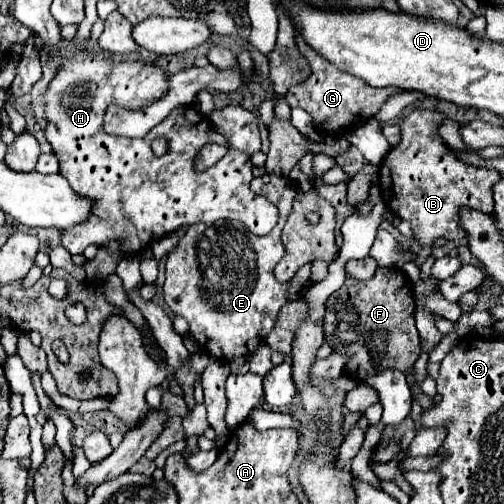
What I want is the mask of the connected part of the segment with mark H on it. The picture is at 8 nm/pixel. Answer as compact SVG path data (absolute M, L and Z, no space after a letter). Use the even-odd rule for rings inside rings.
M86 49L76 51L70 57L66 55L60 57L60 69L44 93L44 113L46 113L44 135L54 149L54 155L58 157L60 175L68 179L70 187L80 197L92 201L92 213L82 225L62 229L60 243L70 255L84 253L88 245L104 247L106 251L118 257L138 255L144 249L148 249L154 241L178 231L180 227L190 227L194 223L242 221L254 235L260 235L260 237L268 235L278 223L276 205L272 205L266 197L256 195L250 189L252 161L246 153L238 151L238 159L220 159L208 171L202 171L202 173L194 171L194 157L202 145L218 143L226 147L228 143L224 135L220 135L210 127L210 119L204 113L192 109L192 105L174 109L158 127L154 127L142 139L108 135L104 131L104 114L110 105L133 111L146 107L148 103L160 99L166 93L168 77L170 73L166 73L156 63L148 63L148 61L114 63L106 59L102 53L86 51ZM160 135L168 137L168 143L170 143L170 151L164 157L156 157L150 147L152 141Z

